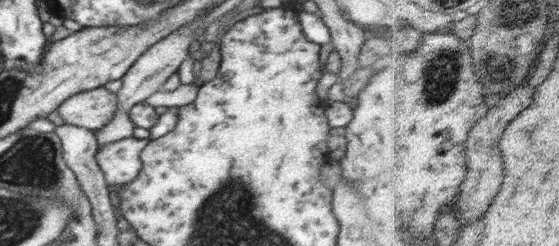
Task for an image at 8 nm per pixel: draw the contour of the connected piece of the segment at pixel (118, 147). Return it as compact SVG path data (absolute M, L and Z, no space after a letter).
M131 136L98 146L96 160L103 170L110 191L119 191L121 185L135 181L142 168L140 153L149 142L149 138L137 139Z

